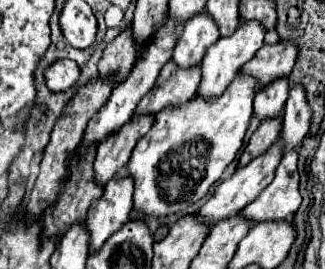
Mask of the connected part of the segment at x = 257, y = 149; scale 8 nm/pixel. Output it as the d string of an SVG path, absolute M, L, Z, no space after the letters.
M266 119L260 123L260 127L252 133L246 149L242 151L240 159L238 159L238 169L240 167L246 167L254 157L262 155L274 141L276 141L276 135L280 133L282 129L282 119Z

